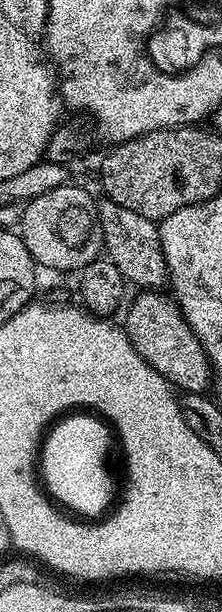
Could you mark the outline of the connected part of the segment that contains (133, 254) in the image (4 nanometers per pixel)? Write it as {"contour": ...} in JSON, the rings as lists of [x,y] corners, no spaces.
{"contour":[[[107,197],[99,200],[96,220],[100,223],[107,258],[121,271],[125,280],[136,289],[160,289],[169,282],[166,257],[162,253],[160,228],[155,222],[134,209],[122,209]]]}

